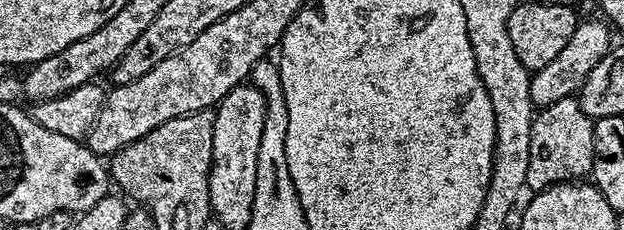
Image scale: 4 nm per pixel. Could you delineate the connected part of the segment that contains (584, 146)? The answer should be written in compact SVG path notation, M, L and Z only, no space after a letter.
M577 97L556 100L556 104L541 107L532 124L532 144L528 148L526 186L531 191L547 190L557 182L582 180L594 169L594 123L581 110Z

